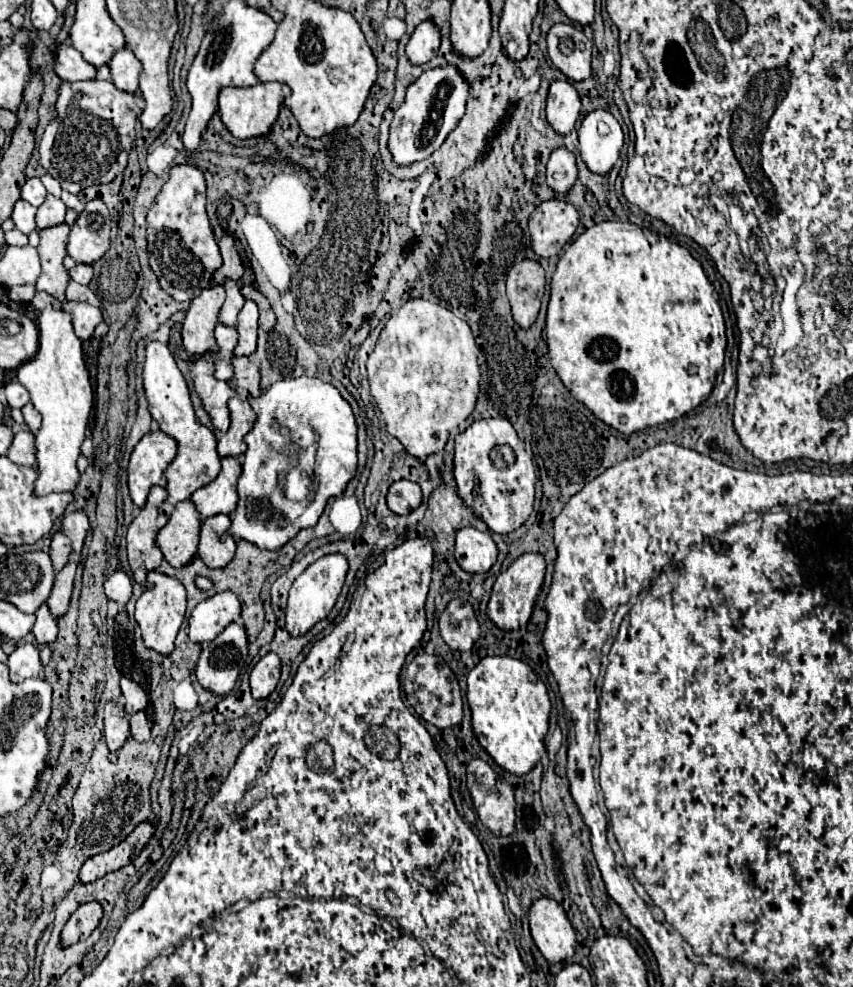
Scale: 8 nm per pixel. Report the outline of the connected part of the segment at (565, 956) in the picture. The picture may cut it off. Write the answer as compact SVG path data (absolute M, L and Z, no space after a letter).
M550 897L536 899L528 913L532 941L550 963L570 961L576 949L576 933L562 909Z

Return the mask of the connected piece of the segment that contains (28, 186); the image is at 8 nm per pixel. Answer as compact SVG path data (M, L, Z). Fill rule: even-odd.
M36 177L26 179L26 183L22 185L22 199L32 203L34 207L40 207L44 203L44 197L46 197L46 189L44 189L42 181Z

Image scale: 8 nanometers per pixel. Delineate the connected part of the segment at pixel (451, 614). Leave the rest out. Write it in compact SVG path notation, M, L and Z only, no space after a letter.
M454 599L440 615L440 635L446 645L456 651L470 651L474 641L480 637L476 615L468 601Z

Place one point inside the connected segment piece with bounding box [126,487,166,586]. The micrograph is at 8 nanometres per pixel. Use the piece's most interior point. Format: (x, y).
(143, 555)

